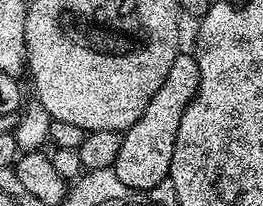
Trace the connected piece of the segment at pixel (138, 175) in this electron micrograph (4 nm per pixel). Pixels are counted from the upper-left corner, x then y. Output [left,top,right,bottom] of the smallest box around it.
[112,52,199,190]

